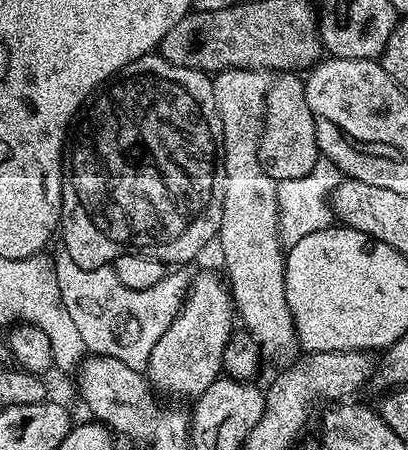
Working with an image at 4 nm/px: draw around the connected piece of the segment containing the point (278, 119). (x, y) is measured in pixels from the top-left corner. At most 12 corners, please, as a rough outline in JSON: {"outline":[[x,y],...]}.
{"outline":[[298,73],[267,88],[259,159],[277,184],[321,157]]}

